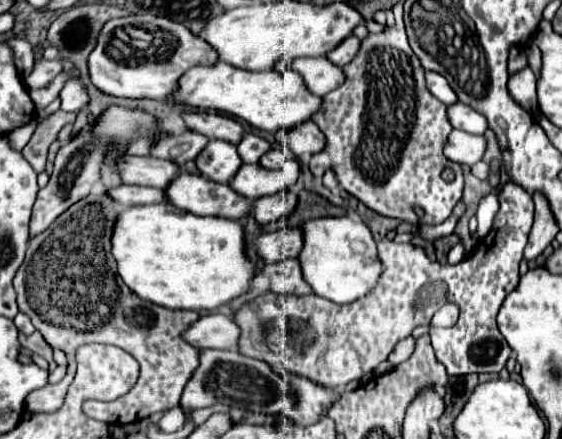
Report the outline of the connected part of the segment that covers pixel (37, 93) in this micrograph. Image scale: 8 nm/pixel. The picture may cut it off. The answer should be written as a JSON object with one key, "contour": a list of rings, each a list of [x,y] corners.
{"contour":[[[74,68],[70,74],[60,72],[48,88],[42,88],[42,90],[30,90],[30,98],[34,100],[35,108],[37,110],[44,109],[50,102],[52,102],[52,100],[56,100],[56,98],[58,98],[58,92],[60,92],[62,86],[64,86],[64,82],[66,82],[68,78],[72,78],[72,76],[78,76],[78,70],[76,70],[76,68]]]}

